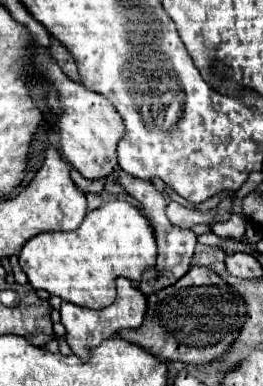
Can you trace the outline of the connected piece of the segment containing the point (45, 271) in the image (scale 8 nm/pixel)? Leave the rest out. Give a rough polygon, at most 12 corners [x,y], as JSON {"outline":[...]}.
{"outline":[[123,199],[75,231],[31,237],[35,289],[101,309],[115,277],[155,269],[149,221]]}

